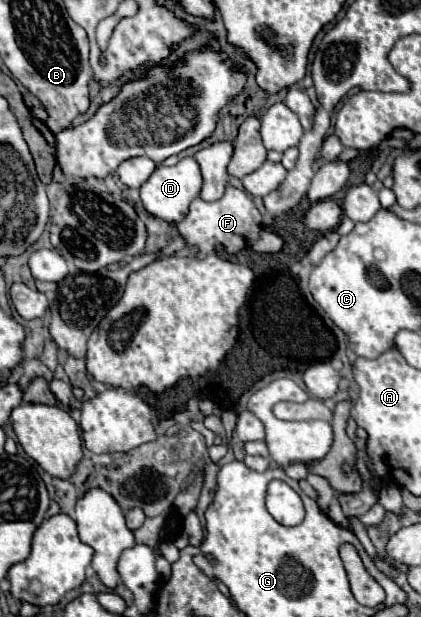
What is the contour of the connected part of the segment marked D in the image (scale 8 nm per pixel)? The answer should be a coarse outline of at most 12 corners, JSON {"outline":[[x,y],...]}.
{"outline":[[193,157],[159,165],[141,187],[145,209],[181,221],[201,193]]}

